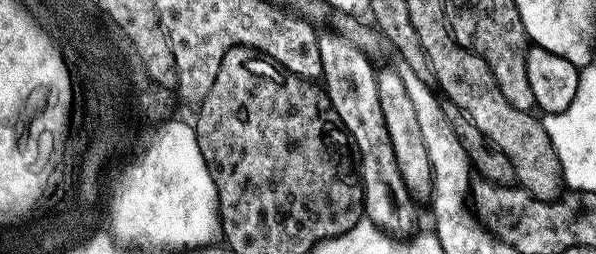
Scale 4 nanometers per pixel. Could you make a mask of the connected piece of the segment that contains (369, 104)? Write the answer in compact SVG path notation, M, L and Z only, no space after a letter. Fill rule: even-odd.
M325 33L318 36L317 62L322 63L322 71L326 74L324 90L330 98L330 104L354 141L362 176L362 191L366 194L365 214L381 231L395 237L409 236L415 230L414 222L418 219L418 211L414 208L416 200L404 185L404 177L400 177L400 169L396 165L392 137L388 137L384 112L380 109L380 93L376 93L376 67L370 64L369 57L352 40L342 35Z

